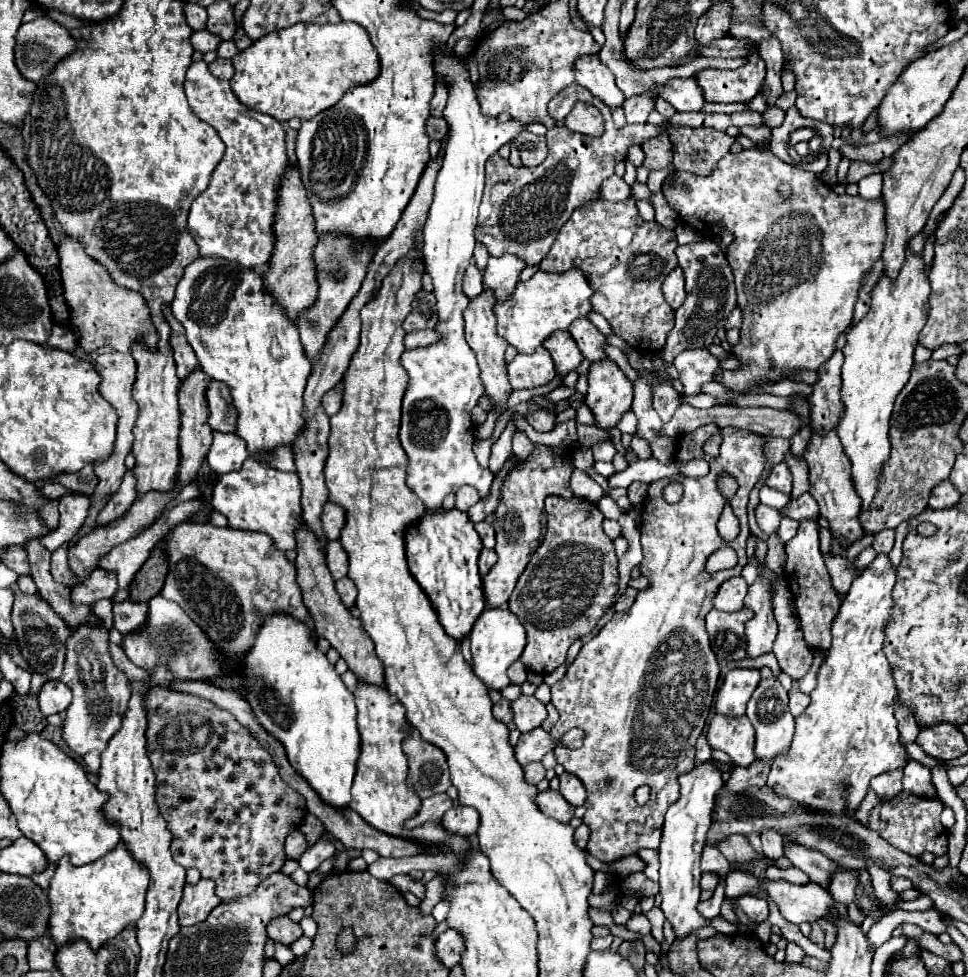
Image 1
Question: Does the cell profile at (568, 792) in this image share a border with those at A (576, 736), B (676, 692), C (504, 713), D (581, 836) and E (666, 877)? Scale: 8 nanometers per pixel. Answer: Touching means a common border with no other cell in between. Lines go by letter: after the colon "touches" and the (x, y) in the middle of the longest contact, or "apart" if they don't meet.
A: apart
B: touches (581, 783)
C: apart
D: apart
E: apart

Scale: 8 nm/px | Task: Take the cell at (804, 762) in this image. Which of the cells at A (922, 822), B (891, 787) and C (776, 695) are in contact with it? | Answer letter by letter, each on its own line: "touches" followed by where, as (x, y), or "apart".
A: touches (860, 803)
B: touches (882, 773)
C: touches (789, 742)

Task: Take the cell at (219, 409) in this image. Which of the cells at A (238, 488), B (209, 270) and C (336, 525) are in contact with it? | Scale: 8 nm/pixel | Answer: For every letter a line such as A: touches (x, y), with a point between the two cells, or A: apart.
A: apart
B: touches (230, 400)
C: apart

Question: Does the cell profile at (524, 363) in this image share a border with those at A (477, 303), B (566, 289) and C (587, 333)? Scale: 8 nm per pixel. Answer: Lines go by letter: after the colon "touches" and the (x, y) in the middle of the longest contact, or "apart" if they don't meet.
A: touches (507, 378)
B: touches (531, 352)
C: apart

